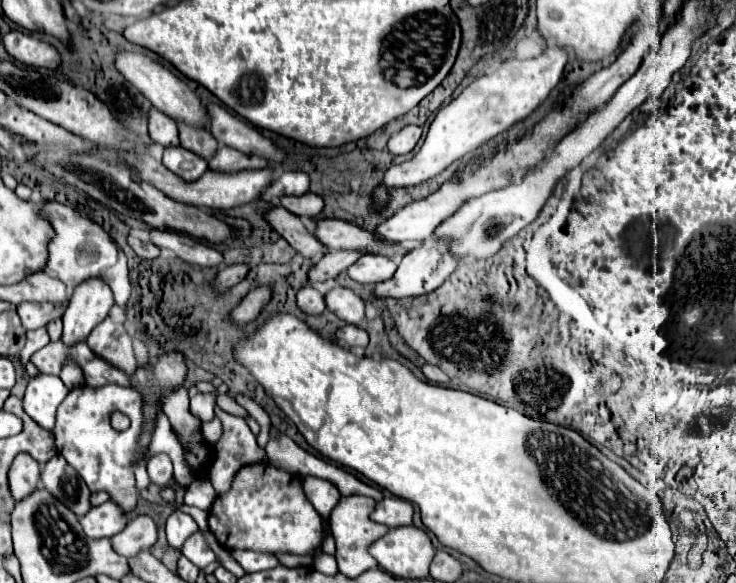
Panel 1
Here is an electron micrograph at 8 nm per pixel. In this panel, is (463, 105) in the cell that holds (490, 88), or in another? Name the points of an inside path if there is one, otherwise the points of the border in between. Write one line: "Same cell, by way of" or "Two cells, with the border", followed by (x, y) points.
Same cell, by way of (478, 101)

